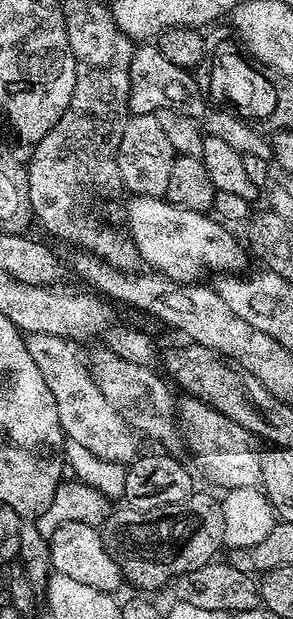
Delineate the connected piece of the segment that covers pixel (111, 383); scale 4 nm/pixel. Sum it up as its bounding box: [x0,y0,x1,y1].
[89,345,177,443]

